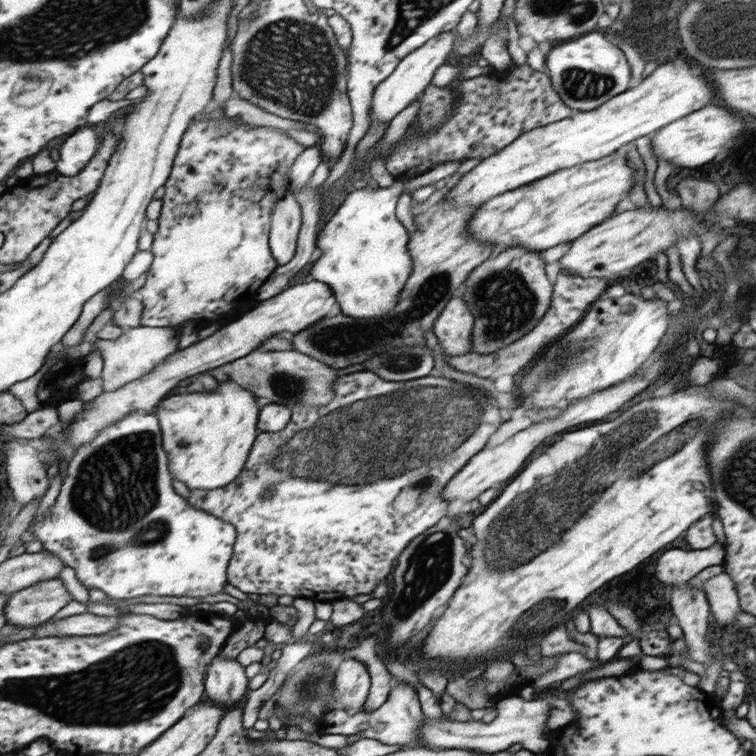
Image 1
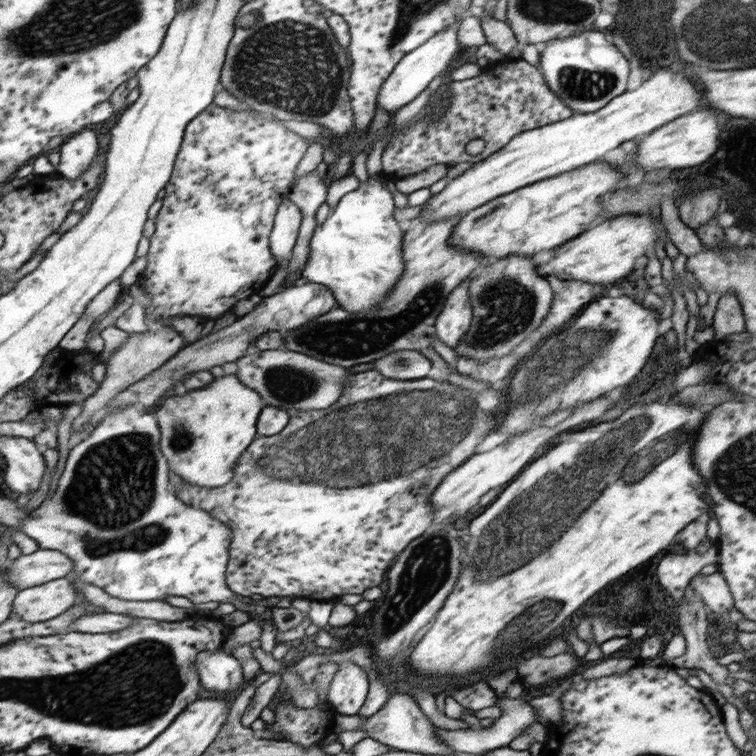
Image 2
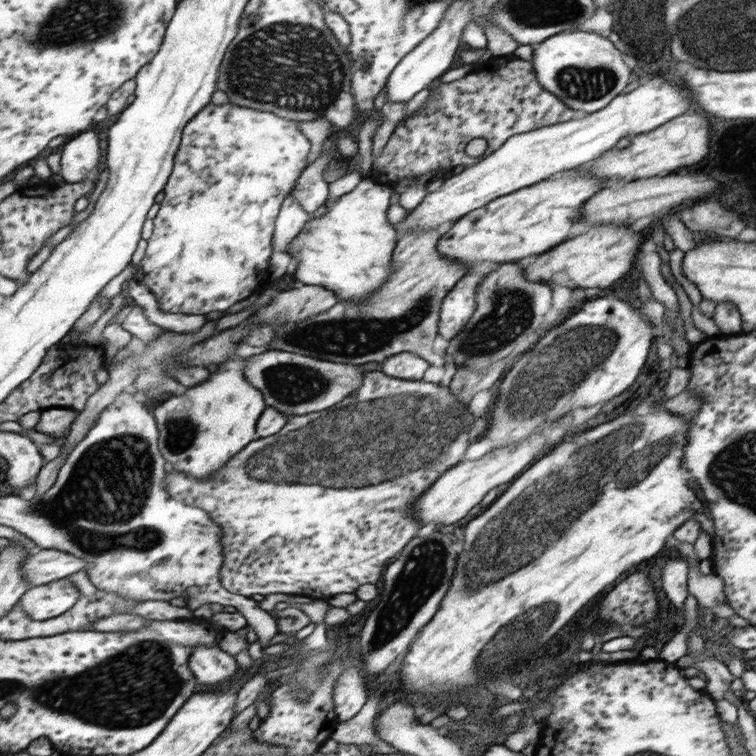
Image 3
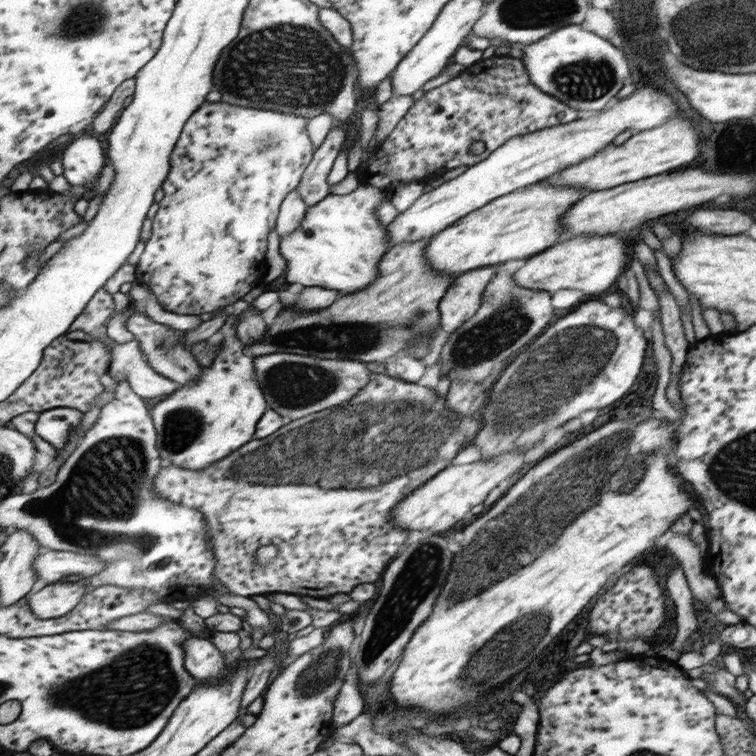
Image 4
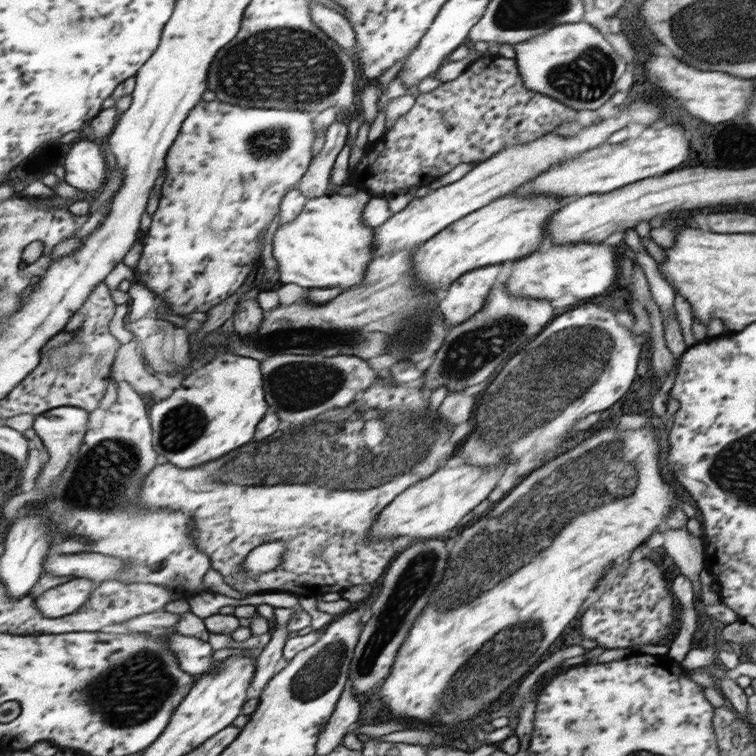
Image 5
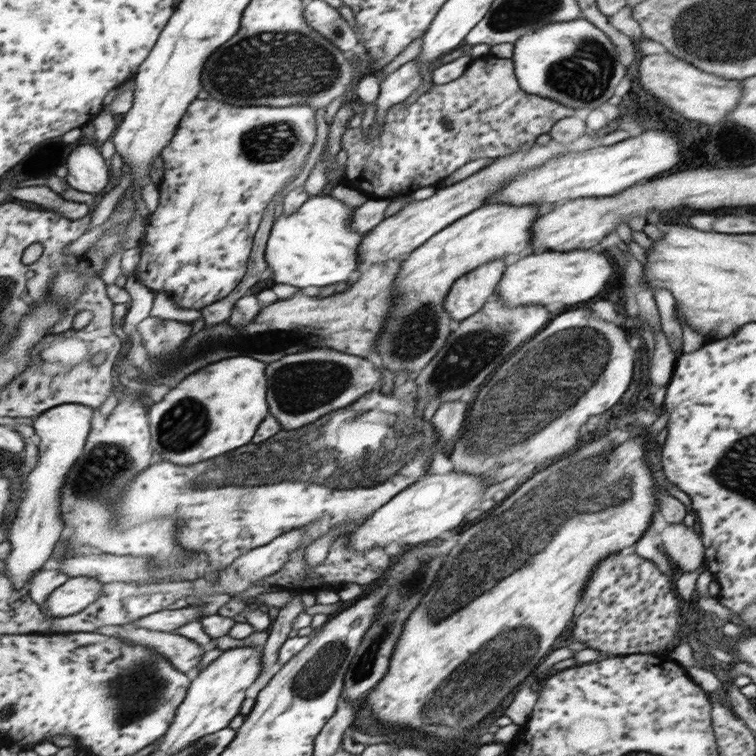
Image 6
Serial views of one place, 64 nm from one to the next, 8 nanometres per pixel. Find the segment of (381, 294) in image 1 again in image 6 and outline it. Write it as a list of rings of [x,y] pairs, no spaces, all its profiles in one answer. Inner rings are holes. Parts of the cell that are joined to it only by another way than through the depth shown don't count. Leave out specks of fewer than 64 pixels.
[[[319,194],[308,197],[290,216],[281,214],[270,228],[263,254],[273,270],[273,280],[297,288],[349,282],[359,264],[357,246],[365,236],[349,227],[353,210],[339,199]]]

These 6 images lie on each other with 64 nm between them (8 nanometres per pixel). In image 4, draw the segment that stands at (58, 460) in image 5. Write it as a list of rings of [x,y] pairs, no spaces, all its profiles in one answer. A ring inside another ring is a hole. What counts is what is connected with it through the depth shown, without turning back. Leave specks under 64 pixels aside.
[[[53,408],[40,413],[36,434],[57,449],[57,457],[64,452],[72,433],[80,426],[85,412],[77,408]]]

